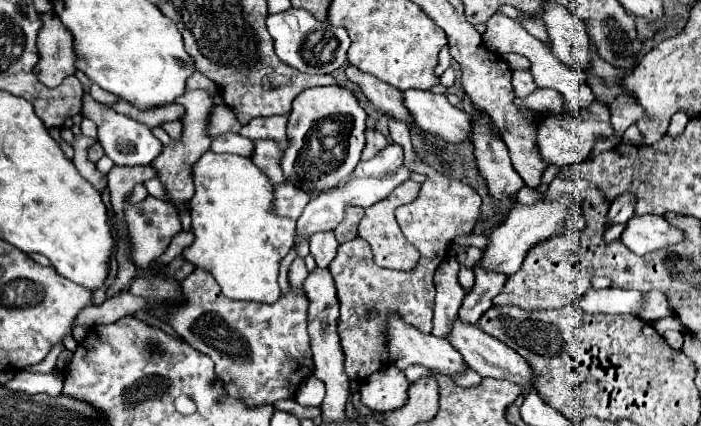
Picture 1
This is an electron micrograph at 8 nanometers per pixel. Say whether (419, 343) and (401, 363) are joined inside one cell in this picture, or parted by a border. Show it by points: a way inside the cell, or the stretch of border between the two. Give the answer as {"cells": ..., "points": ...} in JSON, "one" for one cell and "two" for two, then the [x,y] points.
{"cells":"one","points":[[404,361]]}

